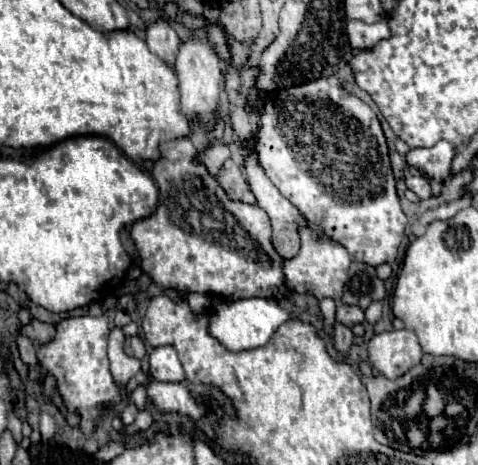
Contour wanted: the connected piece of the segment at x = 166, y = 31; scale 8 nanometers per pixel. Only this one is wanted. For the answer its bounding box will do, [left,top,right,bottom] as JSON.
[147,18,179,64]

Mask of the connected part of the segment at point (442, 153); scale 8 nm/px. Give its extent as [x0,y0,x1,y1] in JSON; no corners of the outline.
[405,140,455,182]

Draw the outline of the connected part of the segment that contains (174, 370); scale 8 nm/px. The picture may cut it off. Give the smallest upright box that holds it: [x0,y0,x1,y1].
[149,346,185,382]

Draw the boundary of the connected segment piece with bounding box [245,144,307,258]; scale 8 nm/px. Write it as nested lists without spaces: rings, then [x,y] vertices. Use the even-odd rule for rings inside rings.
[[[255,144],[247,146],[247,178],[251,192],[257,198],[257,206],[267,212],[273,228],[273,246],[281,258],[293,258],[299,250],[299,234],[297,228],[307,224],[301,212],[281,196],[281,192],[273,186],[273,182],[265,176],[263,168],[253,158]]]

